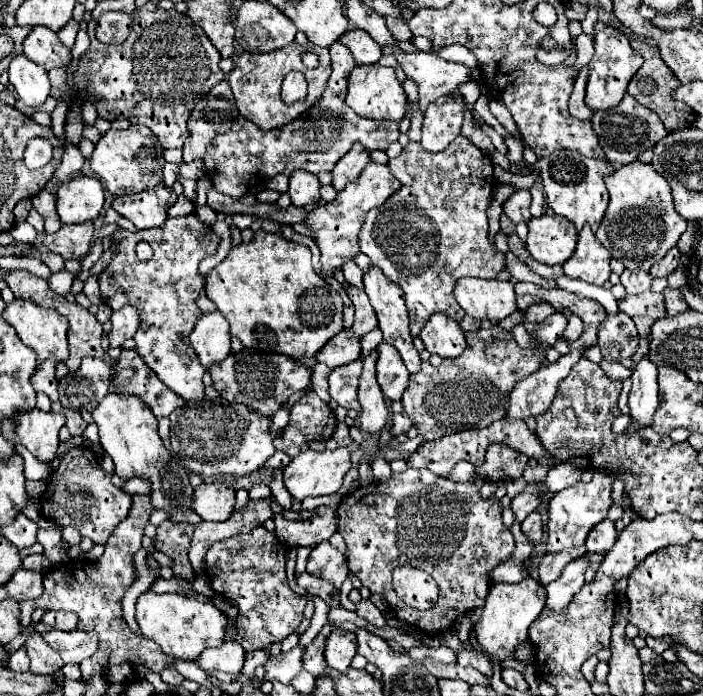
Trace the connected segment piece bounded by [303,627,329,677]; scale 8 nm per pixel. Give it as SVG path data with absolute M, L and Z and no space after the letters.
M321 629L321 633L315 637L315 641L305 649L305 655L303 655L303 667L313 675L313 677L319 677L319 675L325 675L327 671L327 663L325 663L325 657L323 657L323 647L325 647L325 639L329 637L327 635L329 629Z

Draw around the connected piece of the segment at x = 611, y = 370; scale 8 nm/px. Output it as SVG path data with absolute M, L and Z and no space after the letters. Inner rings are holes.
M603 359L599 365L603 367L603 371L605 371L611 379L621 379L621 381L625 381L625 379L631 377L631 371L629 371L627 367L623 367L621 363L611 363L611 361L605 361L605 359Z

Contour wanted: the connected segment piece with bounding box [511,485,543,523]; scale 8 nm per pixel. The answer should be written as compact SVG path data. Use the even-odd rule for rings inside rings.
M527 485L527 489L523 493L519 493L517 497L513 497L511 511L515 513L515 521L521 523L531 511L537 509L537 505L541 501L541 493L543 493L541 485Z

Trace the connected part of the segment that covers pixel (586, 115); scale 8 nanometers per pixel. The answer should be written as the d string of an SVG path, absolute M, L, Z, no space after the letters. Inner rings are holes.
M585 65L577 79L575 79L575 87L573 87L573 93L571 93L571 99L569 99L569 113L577 119L591 119L593 117L593 111L585 105L585 83L587 83L587 75L589 75L589 67Z

